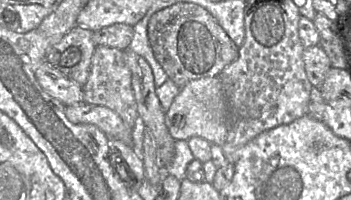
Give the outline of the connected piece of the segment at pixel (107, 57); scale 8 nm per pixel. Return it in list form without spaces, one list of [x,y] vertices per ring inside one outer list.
[[[96,46],[92,56],[89,78],[82,86],[83,100],[91,105],[105,106],[117,113],[132,131],[139,118],[137,103],[131,84],[131,72],[124,62],[123,50]]]

